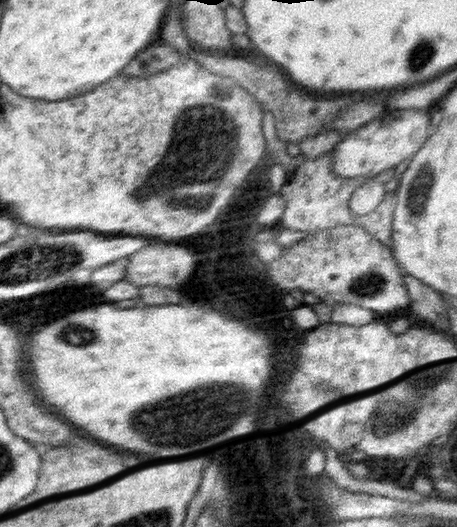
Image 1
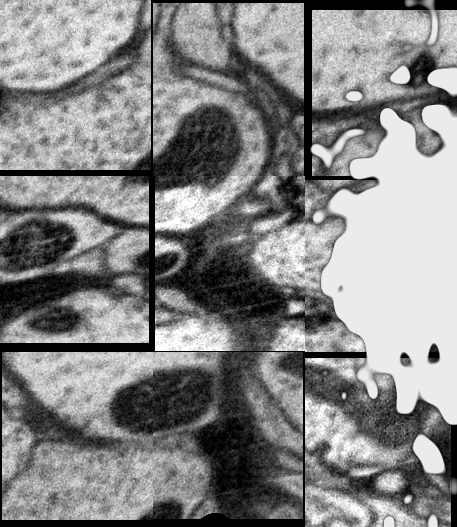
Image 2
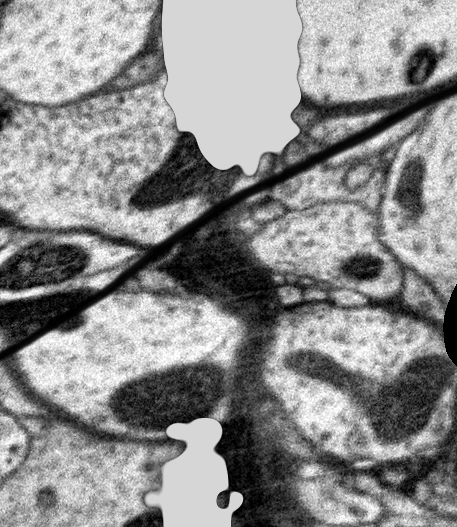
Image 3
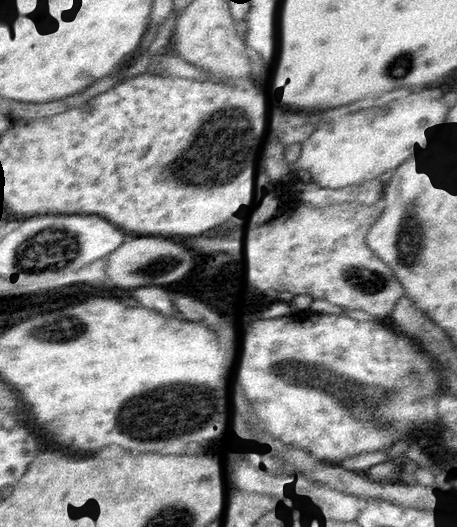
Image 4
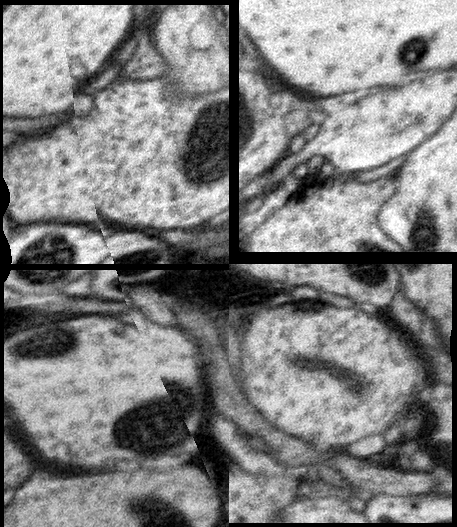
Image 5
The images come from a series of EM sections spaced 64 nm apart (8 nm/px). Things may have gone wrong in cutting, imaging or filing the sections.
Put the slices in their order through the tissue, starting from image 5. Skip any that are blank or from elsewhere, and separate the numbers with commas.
5, 4, 2, 3, 1

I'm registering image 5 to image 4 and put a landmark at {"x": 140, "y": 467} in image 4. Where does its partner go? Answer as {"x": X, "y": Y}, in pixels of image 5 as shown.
{"x": 140, "y": 481}

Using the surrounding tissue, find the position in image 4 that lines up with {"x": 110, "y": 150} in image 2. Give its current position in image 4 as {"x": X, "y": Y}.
{"x": 120, "y": 157}

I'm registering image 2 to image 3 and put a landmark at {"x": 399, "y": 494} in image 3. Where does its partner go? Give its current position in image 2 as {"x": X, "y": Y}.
{"x": 394, "y": 504}

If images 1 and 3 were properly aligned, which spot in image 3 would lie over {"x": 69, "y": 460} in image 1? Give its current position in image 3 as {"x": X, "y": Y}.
{"x": 60, "y": 439}

